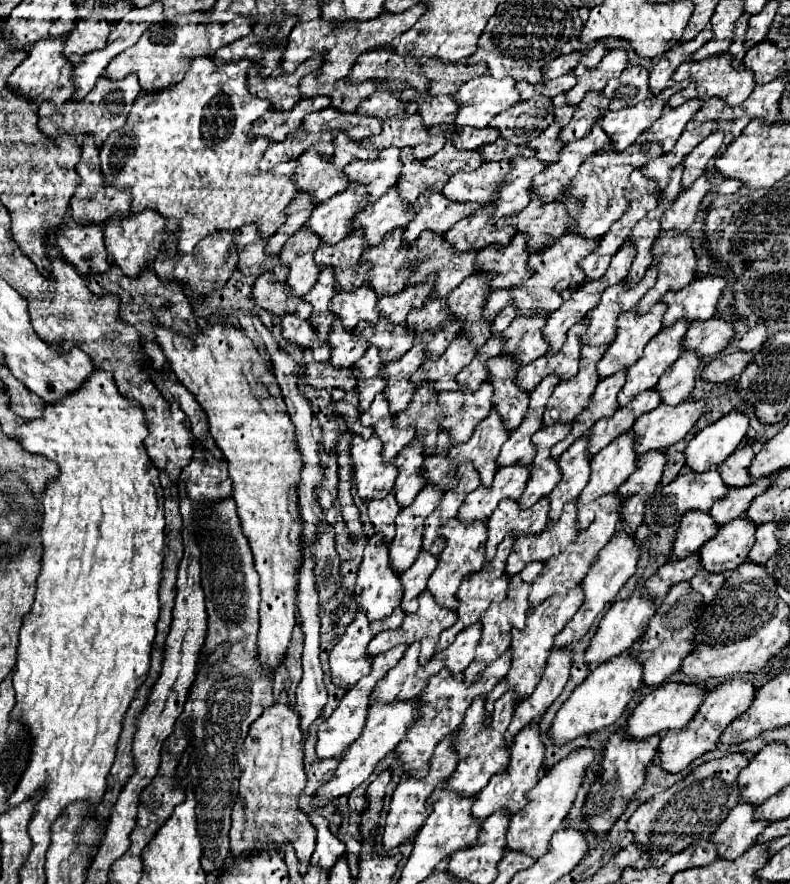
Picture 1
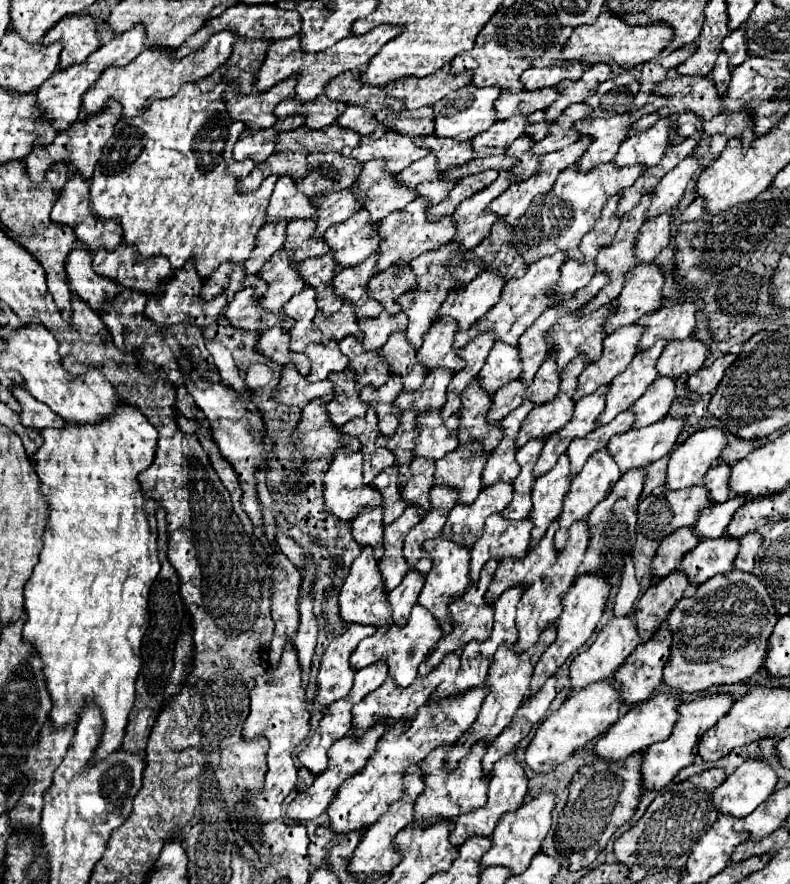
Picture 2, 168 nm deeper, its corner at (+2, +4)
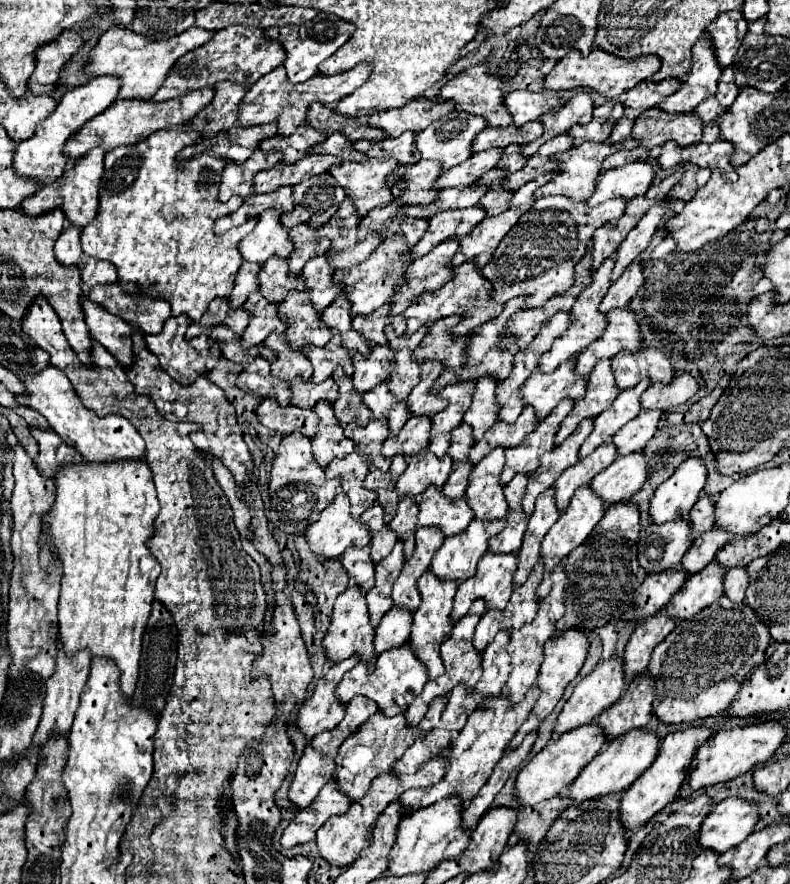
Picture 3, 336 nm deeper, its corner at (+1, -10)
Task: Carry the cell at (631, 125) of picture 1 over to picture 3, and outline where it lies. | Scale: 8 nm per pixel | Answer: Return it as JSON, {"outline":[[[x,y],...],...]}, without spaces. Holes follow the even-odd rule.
{"outline":[[[581,143],[565,153],[557,153],[553,161],[561,159],[563,165],[557,165],[557,175],[547,185],[537,189],[535,197],[565,195],[573,201],[589,199],[595,191],[599,165],[613,151],[613,145],[607,143]]]}

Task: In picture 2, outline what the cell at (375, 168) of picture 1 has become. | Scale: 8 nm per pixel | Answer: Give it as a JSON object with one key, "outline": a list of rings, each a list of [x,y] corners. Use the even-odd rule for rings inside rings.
{"outline":[[[356,185],[342,189],[340,193],[326,193],[326,197],[316,197],[316,205],[318,227],[314,237],[322,237],[330,225],[342,223],[352,217],[352,213],[360,211],[360,201],[356,201]]]}

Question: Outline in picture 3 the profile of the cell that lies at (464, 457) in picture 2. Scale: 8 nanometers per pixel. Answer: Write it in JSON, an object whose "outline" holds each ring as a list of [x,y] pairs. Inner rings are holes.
{"outline":[[[429,487],[417,497],[417,527],[437,527],[443,537],[459,535],[473,521],[473,511],[465,499],[449,501],[441,495],[441,487]]]}

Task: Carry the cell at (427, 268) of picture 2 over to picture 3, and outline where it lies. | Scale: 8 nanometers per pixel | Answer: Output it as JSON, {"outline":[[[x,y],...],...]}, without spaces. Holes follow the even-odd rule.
{"outline":[[[421,327],[415,335],[407,337],[407,339],[387,339],[387,345],[393,347],[395,351],[395,367],[389,375],[389,389],[397,395],[397,399],[405,401],[409,391],[415,387],[415,383],[419,381],[419,363],[413,361],[411,351],[417,347],[417,343],[425,337],[425,331],[429,327]]]}

